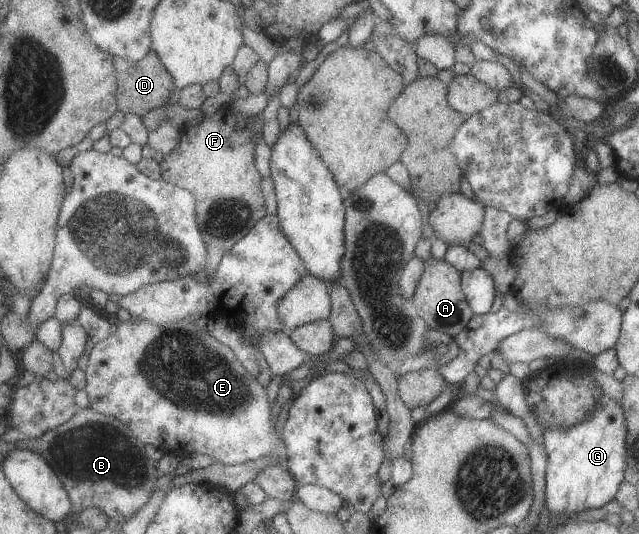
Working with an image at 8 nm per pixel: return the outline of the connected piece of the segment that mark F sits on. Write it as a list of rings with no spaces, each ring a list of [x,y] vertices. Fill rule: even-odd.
[[[224,104],[215,113],[204,115],[202,124],[184,125],[184,139],[180,146],[174,152],[165,155],[165,159],[160,163],[162,178],[192,191],[197,200],[197,221],[208,247],[206,271],[209,276],[218,270],[224,254],[232,250],[239,240],[250,234],[252,228],[269,214],[262,194],[263,175],[256,164],[256,142],[254,142],[254,138],[262,134],[264,126],[266,122],[259,114],[253,117],[242,116],[238,111],[234,112],[230,104]]]

